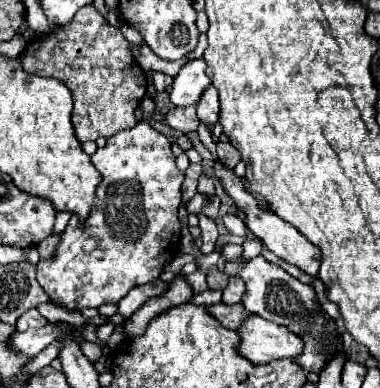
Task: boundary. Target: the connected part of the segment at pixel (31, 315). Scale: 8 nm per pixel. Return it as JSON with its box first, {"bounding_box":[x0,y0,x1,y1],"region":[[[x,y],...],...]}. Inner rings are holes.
{"bounding_box":[16,309,48,331],"region":[[[30,309],[30,311],[26,311],[26,313],[18,319],[16,329],[18,329],[18,331],[26,331],[26,329],[32,329],[32,327],[40,329],[40,327],[44,327],[46,323],[48,323],[48,321],[38,313],[38,309]]]}

